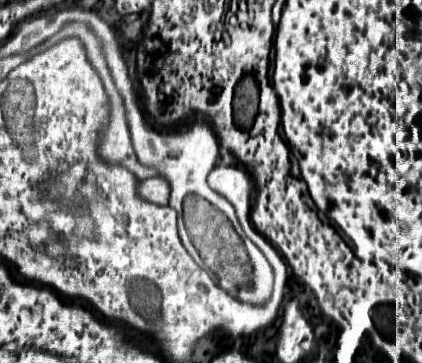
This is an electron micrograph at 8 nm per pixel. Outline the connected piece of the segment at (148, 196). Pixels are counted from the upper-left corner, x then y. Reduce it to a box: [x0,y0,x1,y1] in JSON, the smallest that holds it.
[137,177,169,205]

